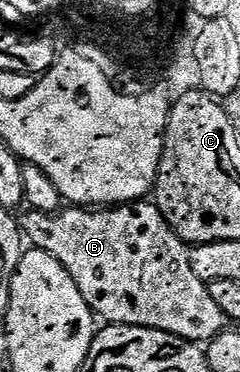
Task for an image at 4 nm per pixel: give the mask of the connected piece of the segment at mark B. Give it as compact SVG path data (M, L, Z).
M143 199L113 207L66 207L57 213L27 212L20 228L33 248L52 255L72 275L80 295L88 303L95 318L112 325L139 325L159 329L186 341L209 343L223 332L224 318L216 299L212 299L207 282L192 271L187 242L175 233L157 204Z

